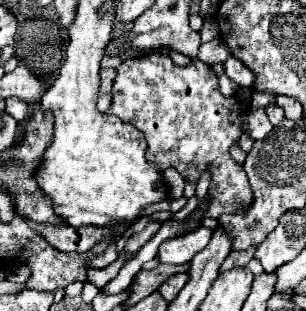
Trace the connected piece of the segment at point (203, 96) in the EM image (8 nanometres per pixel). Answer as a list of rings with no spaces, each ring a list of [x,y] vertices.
[[[162,52],[128,58],[118,68],[108,114],[136,126],[144,134],[148,142],[148,158],[156,158],[160,162],[160,170],[174,166],[186,180],[196,182],[202,172],[210,168],[212,202],[206,216],[218,218],[220,214],[248,210],[252,206],[254,194],[246,170],[242,164],[232,160],[228,148],[238,142],[242,134],[240,126],[244,122],[252,138],[266,138],[274,126],[264,110],[252,112],[242,108],[234,96],[224,98],[218,90],[218,78],[208,72],[208,64],[192,60],[190,66],[180,68]]]

